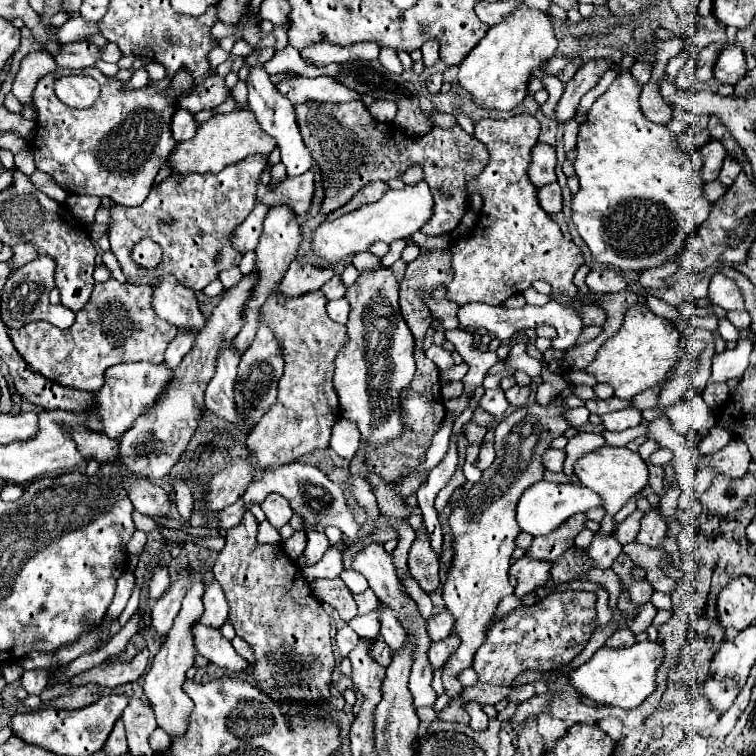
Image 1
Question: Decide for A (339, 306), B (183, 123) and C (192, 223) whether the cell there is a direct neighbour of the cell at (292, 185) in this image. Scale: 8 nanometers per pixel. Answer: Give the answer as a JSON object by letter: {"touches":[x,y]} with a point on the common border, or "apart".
{"A":"apart","B":"apart","C":{"touches":[256,191]}}

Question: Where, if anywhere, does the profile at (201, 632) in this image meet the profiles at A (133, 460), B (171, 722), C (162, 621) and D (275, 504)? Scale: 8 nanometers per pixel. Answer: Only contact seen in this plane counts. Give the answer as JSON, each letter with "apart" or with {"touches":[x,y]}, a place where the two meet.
{"A":"apart","B":{"touches":[193,638]},"C":"apart","D":"apart"}

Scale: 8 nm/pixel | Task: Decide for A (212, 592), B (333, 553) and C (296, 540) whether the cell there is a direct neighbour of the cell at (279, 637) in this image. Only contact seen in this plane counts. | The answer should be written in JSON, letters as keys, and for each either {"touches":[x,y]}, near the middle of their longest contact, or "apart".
{"A":{"touches":[225,597]},"B":{"touches":[304,576]},"C":{"touches":[287,554]}}

